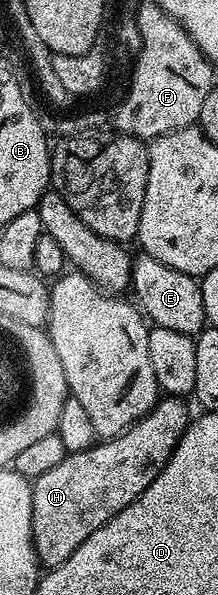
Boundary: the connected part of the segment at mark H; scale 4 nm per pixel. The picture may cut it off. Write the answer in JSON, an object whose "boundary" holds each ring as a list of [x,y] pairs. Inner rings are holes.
{"boundary":[[[164,396],[122,434],[100,440],[86,450],[67,453],[54,470],[46,470],[46,474],[31,481],[32,545],[37,561],[45,569],[66,562],[98,526],[126,510],[158,478],[190,423],[184,404],[187,403],[179,396]]]}

